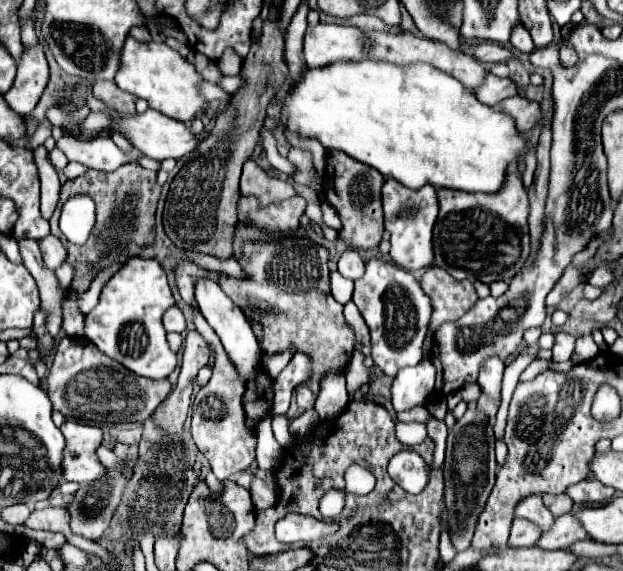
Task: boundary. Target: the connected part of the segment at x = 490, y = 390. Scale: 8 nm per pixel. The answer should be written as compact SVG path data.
M488 357L482 367L480 367L480 377L478 383L484 393L492 397L500 397L500 385L502 385L502 373L504 373L504 363L500 357Z

